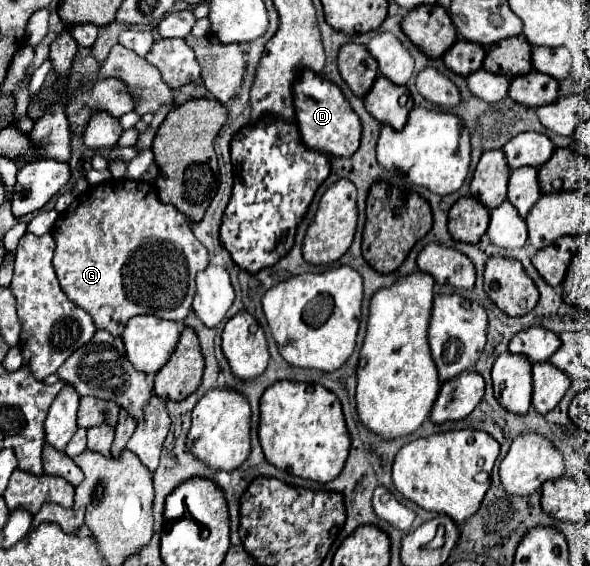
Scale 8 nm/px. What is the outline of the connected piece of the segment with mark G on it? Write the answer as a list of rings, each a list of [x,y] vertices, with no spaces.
[[[109,180],[87,188],[59,214],[51,234],[55,238],[53,266],[63,292],[71,302],[91,314],[97,328],[103,328],[113,336],[121,336],[127,320],[139,314],[181,322],[191,310],[195,274],[209,264],[207,248],[191,232],[185,214],[173,204],[161,202],[153,184],[139,180]]]

